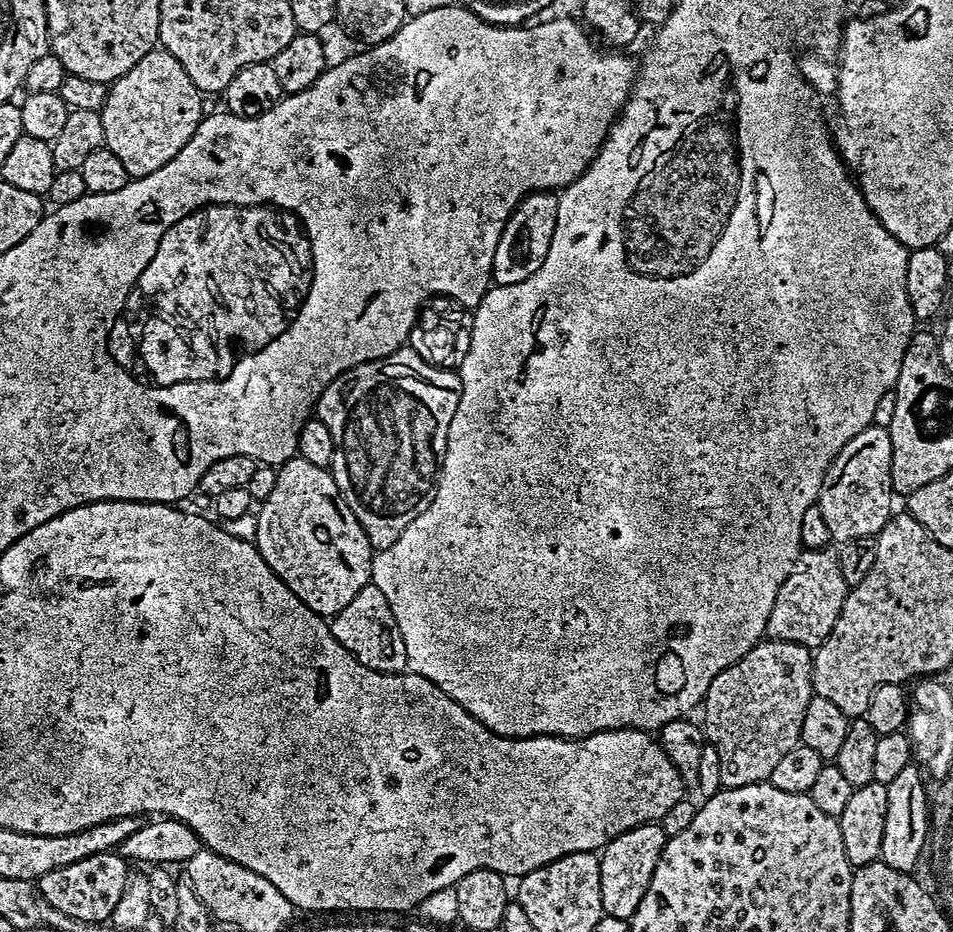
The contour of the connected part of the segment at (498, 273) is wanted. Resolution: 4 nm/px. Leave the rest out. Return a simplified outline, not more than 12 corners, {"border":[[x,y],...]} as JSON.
{"border":[[551,191],[529,192],[494,250],[492,279],[519,286],[546,262]]}

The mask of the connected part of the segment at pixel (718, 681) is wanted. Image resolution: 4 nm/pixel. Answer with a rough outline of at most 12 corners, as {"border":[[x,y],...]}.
{"border":[[765,638],[722,670],[702,727],[723,787],[800,743],[806,646]]}

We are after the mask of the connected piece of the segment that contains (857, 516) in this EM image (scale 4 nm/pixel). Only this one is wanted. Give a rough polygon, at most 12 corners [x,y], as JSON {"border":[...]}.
{"border":[[886,428],[862,430],[826,470],[833,541],[875,538],[894,514]]}

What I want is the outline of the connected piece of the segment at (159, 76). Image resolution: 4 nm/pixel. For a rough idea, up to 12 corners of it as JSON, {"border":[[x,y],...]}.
{"border":[[164,49],[113,81],[105,147],[131,179],[170,162],[203,93]]}

